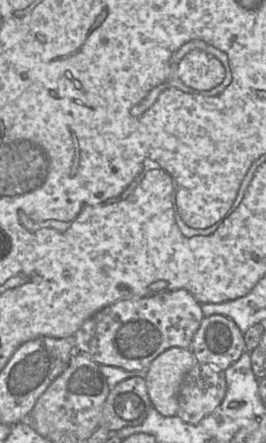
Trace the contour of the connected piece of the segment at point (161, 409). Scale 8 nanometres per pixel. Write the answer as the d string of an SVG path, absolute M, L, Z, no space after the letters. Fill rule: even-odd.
M171 347L156 357L145 377L152 406L163 416L177 415L178 394L196 360L190 348Z

